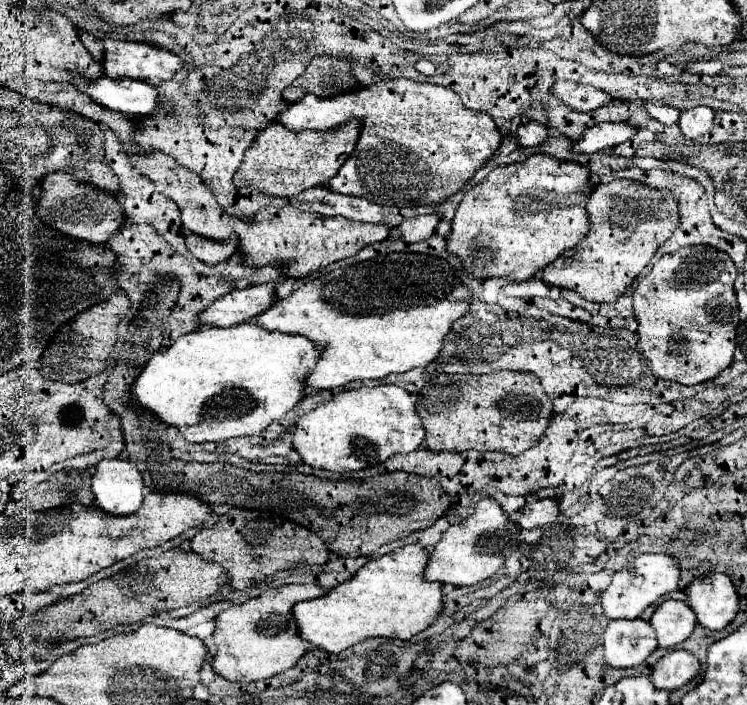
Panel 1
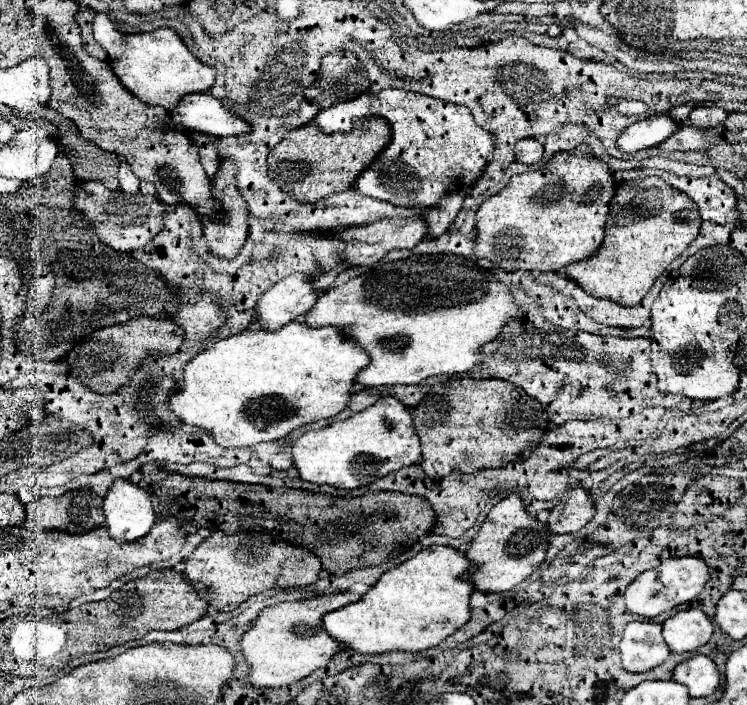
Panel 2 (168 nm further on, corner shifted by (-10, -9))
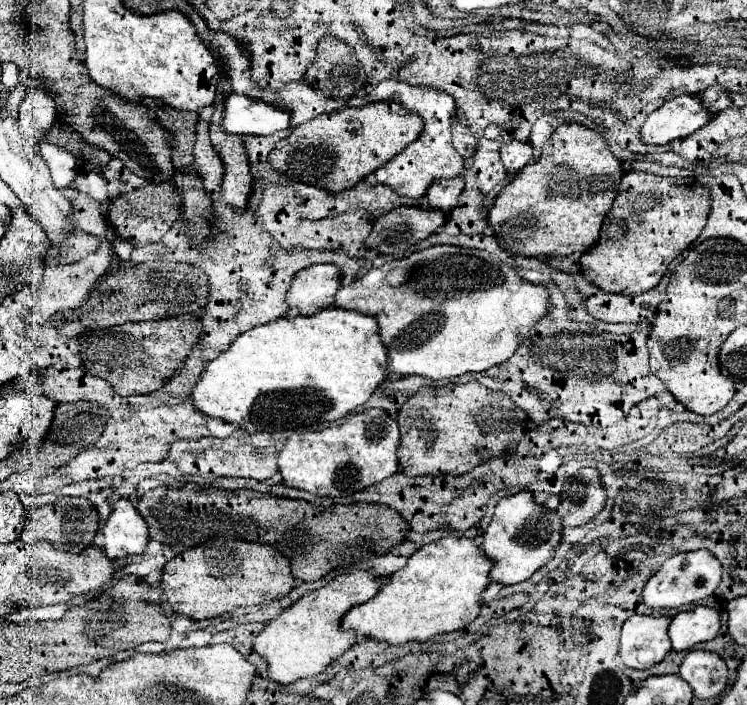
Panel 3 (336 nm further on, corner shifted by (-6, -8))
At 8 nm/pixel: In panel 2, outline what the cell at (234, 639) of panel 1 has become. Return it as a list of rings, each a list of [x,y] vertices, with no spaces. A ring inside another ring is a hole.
[[[334,592],[334,594],[320,594],[306,600],[282,602],[262,610],[254,626],[242,636],[242,654],[250,664],[250,682],[260,688],[282,688],[294,682],[300,682],[308,674],[318,668],[324,668],[328,660],[340,650],[340,642],[328,636],[322,624],[322,616],[334,612],[342,606],[358,602],[362,594],[356,592]]]

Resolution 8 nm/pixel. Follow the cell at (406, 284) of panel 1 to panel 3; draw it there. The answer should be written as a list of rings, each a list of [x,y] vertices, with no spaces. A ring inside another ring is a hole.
[[[432,247],[432,249],[426,249],[426,251],[420,251],[412,257],[406,257],[406,259],[400,259],[400,261],[388,261],[384,263],[382,267],[376,267],[376,269],[370,269],[366,275],[362,275],[360,279],[352,281],[350,285],[342,285],[334,297],[334,307],[338,309],[352,309],[352,311],[358,311],[362,315],[372,315],[376,317],[378,321],[378,333],[380,333],[380,341],[384,343],[384,347],[388,349],[388,373],[394,373],[394,375],[400,375],[400,377],[408,377],[408,375],[420,375],[420,377],[430,377],[430,379],[448,379],[448,377],[458,377],[462,373],[468,373],[468,371],[486,371],[494,365],[500,365],[504,363],[506,359],[510,359],[514,355],[514,351],[518,349],[518,343],[522,337],[528,335],[528,331],[532,329],[532,325],[544,317],[550,309],[550,295],[546,291],[544,285],[532,285],[528,281],[524,281],[516,269],[512,269],[510,265],[506,265],[504,261],[500,261],[496,255],[490,255],[486,251],[476,251],[476,249],[464,249],[464,247]],[[394,267],[412,267],[412,283],[408,283],[408,287],[388,287],[386,283],[386,277],[388,277],[388,271],[392,271]]]

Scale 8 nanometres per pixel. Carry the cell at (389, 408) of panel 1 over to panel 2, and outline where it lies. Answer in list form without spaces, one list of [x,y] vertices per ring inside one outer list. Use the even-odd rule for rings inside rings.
[[[392,396],[380,398],[374,406],[348,420],[334,422],[322,430],[310,430],[292,444],[292,466],[302,480],[344,490],[366,486],[372,478],[386,476],[418,462],[420,440],[412,428],[412,418],[406,406]]]

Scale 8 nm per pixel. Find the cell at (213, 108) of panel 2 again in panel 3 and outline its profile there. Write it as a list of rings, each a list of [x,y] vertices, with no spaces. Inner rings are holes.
[[[228,95],[224,99],[222,127],[238,135],[272,135],[274,131],[288,129],[288,111],[258,103],[244,95]]]

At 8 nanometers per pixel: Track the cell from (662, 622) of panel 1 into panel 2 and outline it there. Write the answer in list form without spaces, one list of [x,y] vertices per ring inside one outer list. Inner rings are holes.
[[[698,608],[682,610],[664,622],[664,640],[672,652],[694,652],[712,638],[712,620]]]

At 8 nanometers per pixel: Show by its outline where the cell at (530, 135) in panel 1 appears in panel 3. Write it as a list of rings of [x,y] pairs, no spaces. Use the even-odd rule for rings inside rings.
[[[510,141],[500,147],[500,157],[508,171],[520,171],[532,161],[532,147],[524,141]]]

